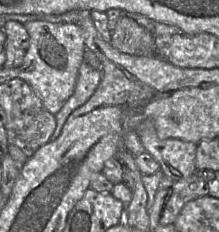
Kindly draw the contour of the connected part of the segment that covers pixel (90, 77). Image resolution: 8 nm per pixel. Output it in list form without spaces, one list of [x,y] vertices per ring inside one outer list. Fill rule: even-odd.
[[[85,60],[81,63],[75,89],[69,99],[64,103],[61,110],[56,113],[56,128],[51,141],[61,134],[64,124],[69,115],[78,107],[82,106],[93,95],[101,80],[101,71],[91,67]]]

